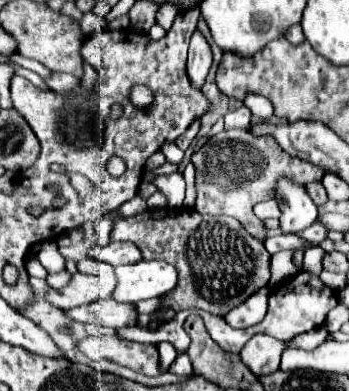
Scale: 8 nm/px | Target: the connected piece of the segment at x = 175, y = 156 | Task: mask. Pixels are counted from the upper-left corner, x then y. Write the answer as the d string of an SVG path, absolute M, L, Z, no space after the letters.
M168 143L168 145L164 145L160 151L166 155L166 159L168 159L170 163L180 163L182 157L184 157L184 151L182 151L176 143Z

